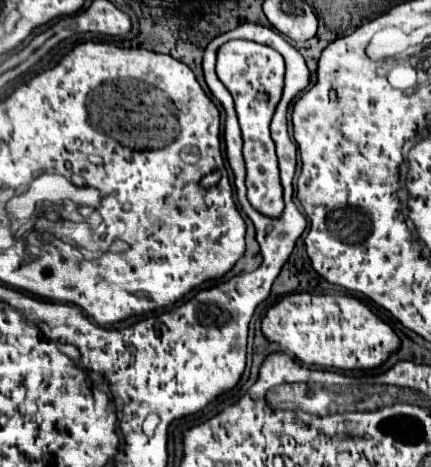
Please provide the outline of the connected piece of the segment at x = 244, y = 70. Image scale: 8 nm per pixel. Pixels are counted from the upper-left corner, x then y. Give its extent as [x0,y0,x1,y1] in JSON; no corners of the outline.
[216,40,284,218]

